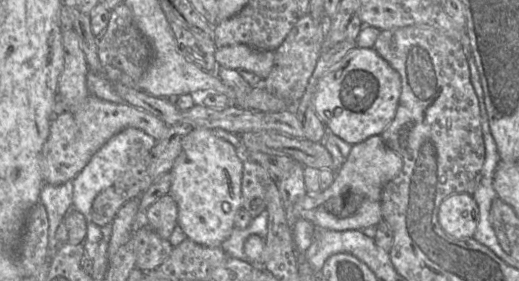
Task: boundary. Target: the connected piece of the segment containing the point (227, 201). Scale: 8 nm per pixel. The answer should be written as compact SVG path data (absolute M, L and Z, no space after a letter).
M193 129L182 141L182 150L171 172L169 195L178 208L177 225L187 239L206 247L221 247L234 229L236 213L242 209L242 176L244 156L229 142L215 135L212 129Z

